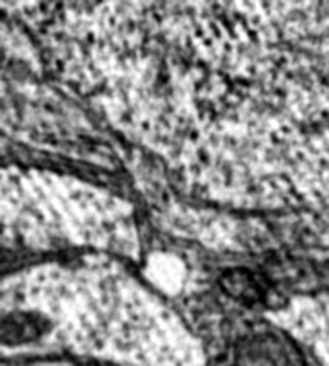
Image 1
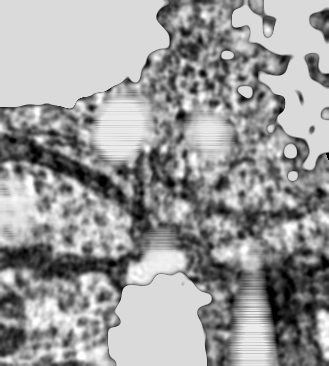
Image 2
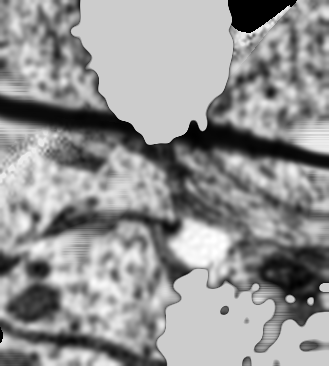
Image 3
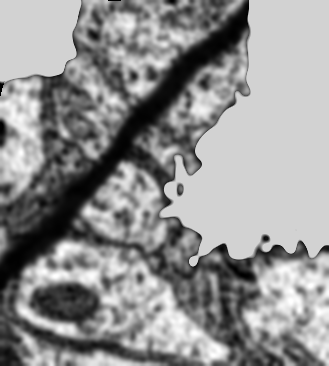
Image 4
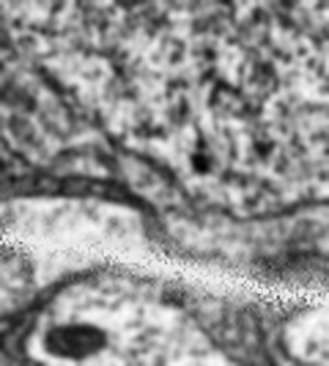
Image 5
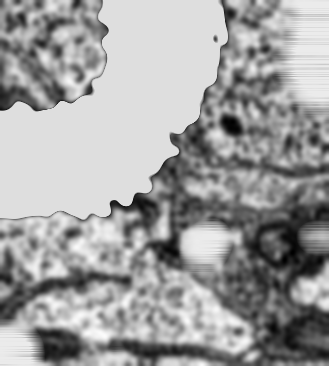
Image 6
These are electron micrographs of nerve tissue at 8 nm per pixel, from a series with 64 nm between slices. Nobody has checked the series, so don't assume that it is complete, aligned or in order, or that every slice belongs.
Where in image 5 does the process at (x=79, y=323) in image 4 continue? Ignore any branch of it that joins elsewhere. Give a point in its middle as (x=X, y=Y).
(x=92, y=326)

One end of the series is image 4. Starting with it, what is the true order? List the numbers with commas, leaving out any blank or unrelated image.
4, 5, 6, 1, 3, 2

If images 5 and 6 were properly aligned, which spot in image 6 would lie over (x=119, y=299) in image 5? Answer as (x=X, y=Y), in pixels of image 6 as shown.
(x=110, y=304)

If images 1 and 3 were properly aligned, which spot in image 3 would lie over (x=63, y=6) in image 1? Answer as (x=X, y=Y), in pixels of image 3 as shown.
(x=62, y=62)

